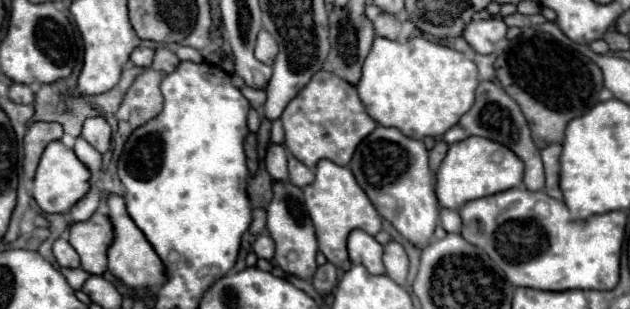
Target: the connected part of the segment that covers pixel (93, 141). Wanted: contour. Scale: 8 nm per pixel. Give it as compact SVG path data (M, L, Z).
M88 117L82 125L80 137L90 143L96 151L106 153L110 149L110 125L104 117Z

